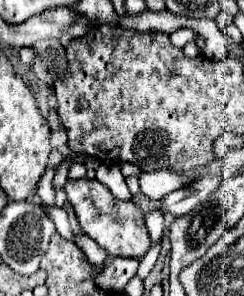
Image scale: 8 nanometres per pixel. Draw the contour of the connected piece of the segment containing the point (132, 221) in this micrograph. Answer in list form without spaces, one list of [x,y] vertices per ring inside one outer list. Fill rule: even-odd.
[[[81,178],[81,180],[69,180],[65,184],[67,200],[71,202],[73,210],[77,212],[77,220],[81,230],[93,238],[107,256],[115,258],[143,258],[151,246],[151,238],[145,226],[145,212],[139,208],[135,200],[117,200],[107,186],[103,186],[97,180]]]

